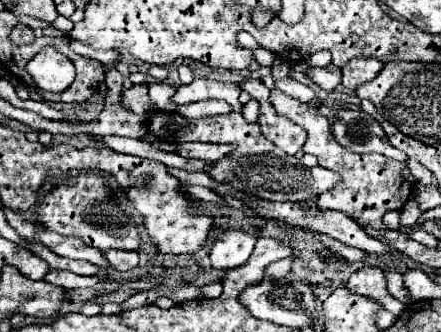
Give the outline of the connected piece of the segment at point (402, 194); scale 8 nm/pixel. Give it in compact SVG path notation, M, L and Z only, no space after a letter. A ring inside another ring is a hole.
M276 88L272 90L270 100L272 100L278 114L282 114L282 116L286 116L286 118L290 118L296 124L306 128L308 140L304 144L304 152L314 154L322 168L330 168L340 176L340 182L330 192L324 192L322 196L318 196L318 208L320 210L338 210L350 218L356 218L360 224L377 230L387 229L382 222L384 214L392 210L402 210L409 199L413 186L417 183L407 166L407 162L390 160L382 154L348 152L346 148L342 148L336 142L328 118L324 114L320 114L316 108L310 108L306 102L300 102L300 100L296 100L296 98L292 98Z

